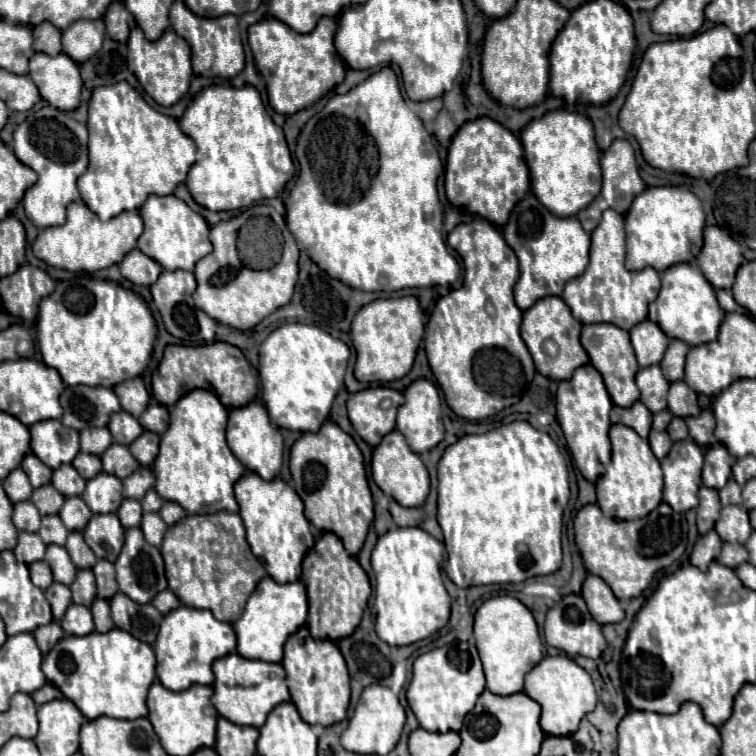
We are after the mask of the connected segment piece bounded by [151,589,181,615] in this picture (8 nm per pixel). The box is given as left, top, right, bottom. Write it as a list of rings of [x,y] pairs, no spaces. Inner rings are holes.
[[[165,589],[165,591],[161,591],[161,593],[157,593],[155,597],[153,597],[153,601],[151,601],[163,615],[165,613],[169,613],[173,607],[179,607],[181,605],[181,601],[177,599],[177,595],[173,593],[173,591],[169,591],[169,589]]]

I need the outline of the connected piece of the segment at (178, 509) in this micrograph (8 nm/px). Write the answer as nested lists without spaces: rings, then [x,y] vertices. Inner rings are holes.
[[[165,501],[163,507],[159,509],[159,515],[161,515],[161,519],[163,519],[167,525],[173,525],[173,523],[177,523],[179,519],[185,517],[185,509],[183,509],[181,505],[173,503],[173,501]]]

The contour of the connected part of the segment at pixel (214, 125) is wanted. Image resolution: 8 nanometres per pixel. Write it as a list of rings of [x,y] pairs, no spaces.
[[[211,85],[203,89],[185,109],[185,115],[175,121],[179,129],[185,131],[185,135],[189,135],[197,145],[197,161],[191,165],[185,183],[193,199],[211,211],[233,211],[247,207],[259,199],[277,197],[295,173],[283,129],[275,125],[273,119],[267,115],[261,95],[253,85],[245,85],[239,89]]]

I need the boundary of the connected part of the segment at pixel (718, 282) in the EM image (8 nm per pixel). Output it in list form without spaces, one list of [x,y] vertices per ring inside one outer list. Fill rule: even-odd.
[[[707,225],[703,231],[703,249],[697,257],[697,265],[705,279],[713,287],[731,289],[741,261],[743,255],[739,243],[725,229]]]

